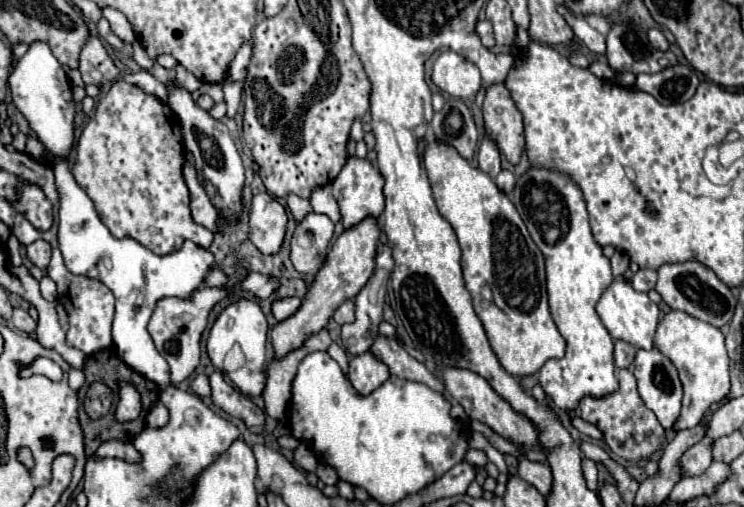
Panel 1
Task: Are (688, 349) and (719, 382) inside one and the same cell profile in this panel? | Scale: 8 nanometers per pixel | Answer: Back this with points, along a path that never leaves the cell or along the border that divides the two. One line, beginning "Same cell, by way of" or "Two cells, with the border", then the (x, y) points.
Same cell, by way of (704, 366)

